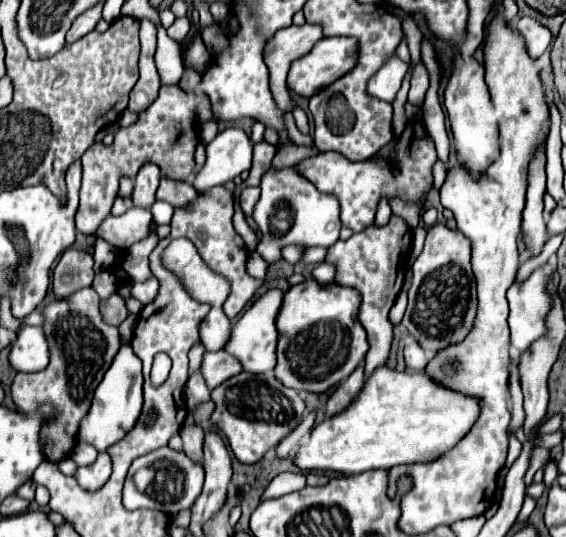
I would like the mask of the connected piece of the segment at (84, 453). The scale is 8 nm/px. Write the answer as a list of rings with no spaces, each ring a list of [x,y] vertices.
[[[77,442],[77,448],[73,450],[73,458],[77,466],[87,466],[87,464],[93,464],[93,460],[97,460],[97,450],[91,446],[91,444],[85,444],[85,442]]]

